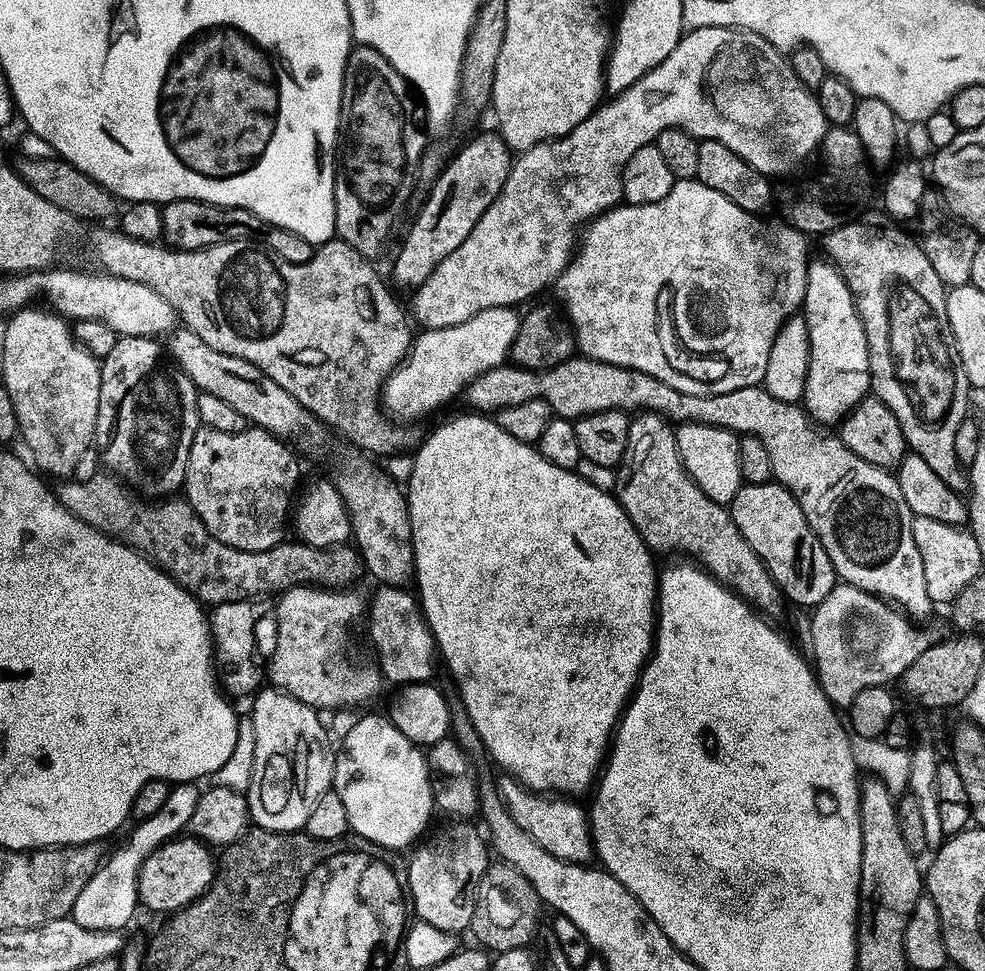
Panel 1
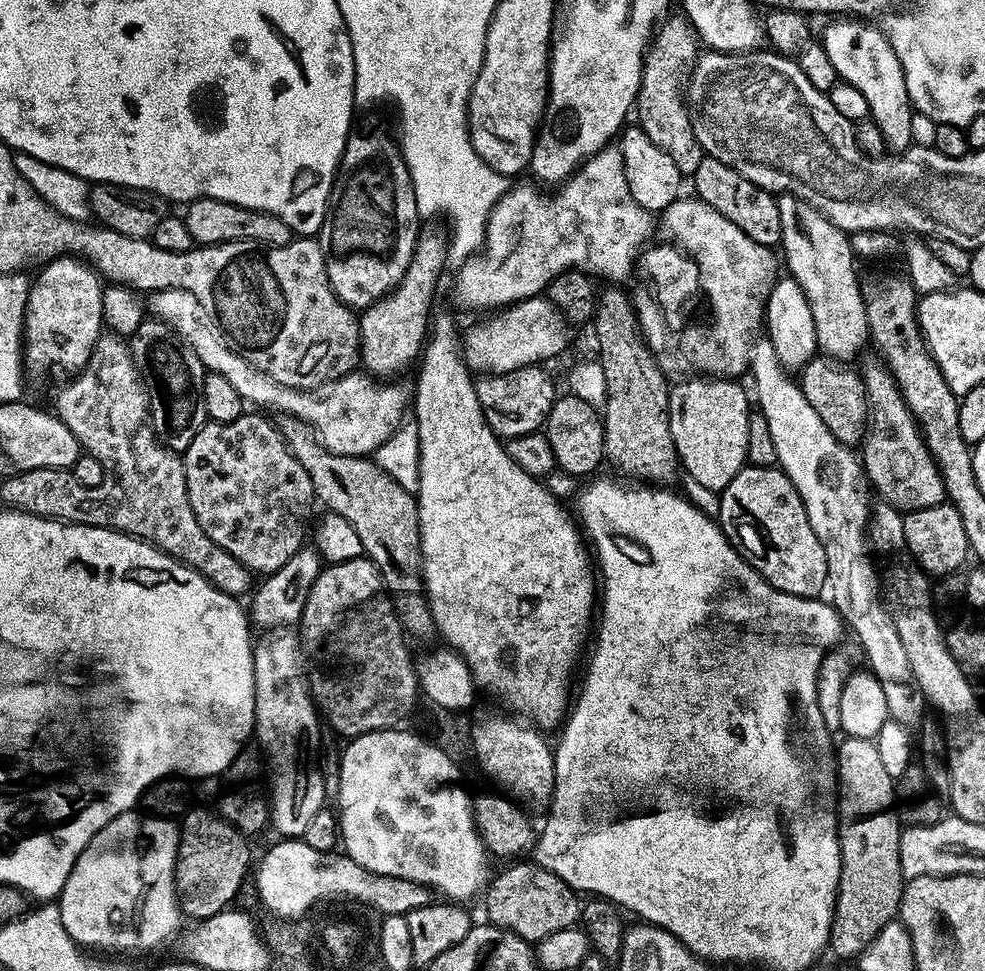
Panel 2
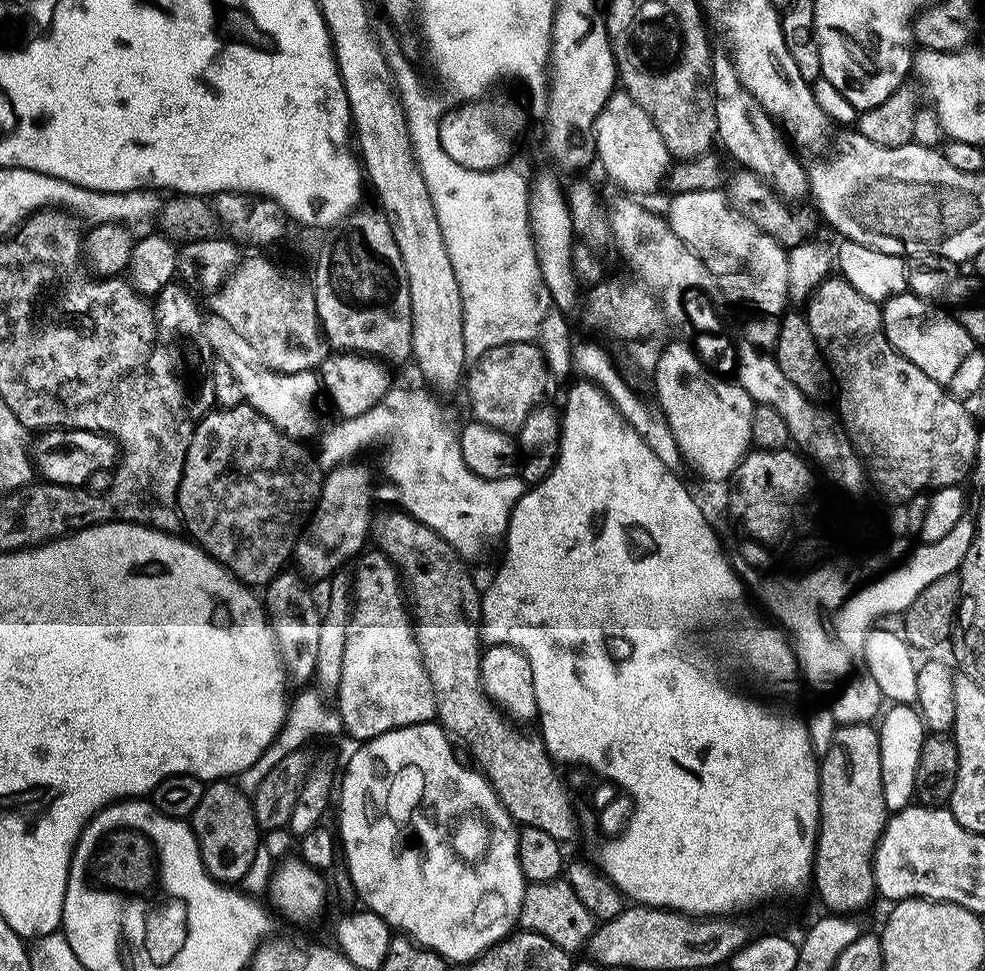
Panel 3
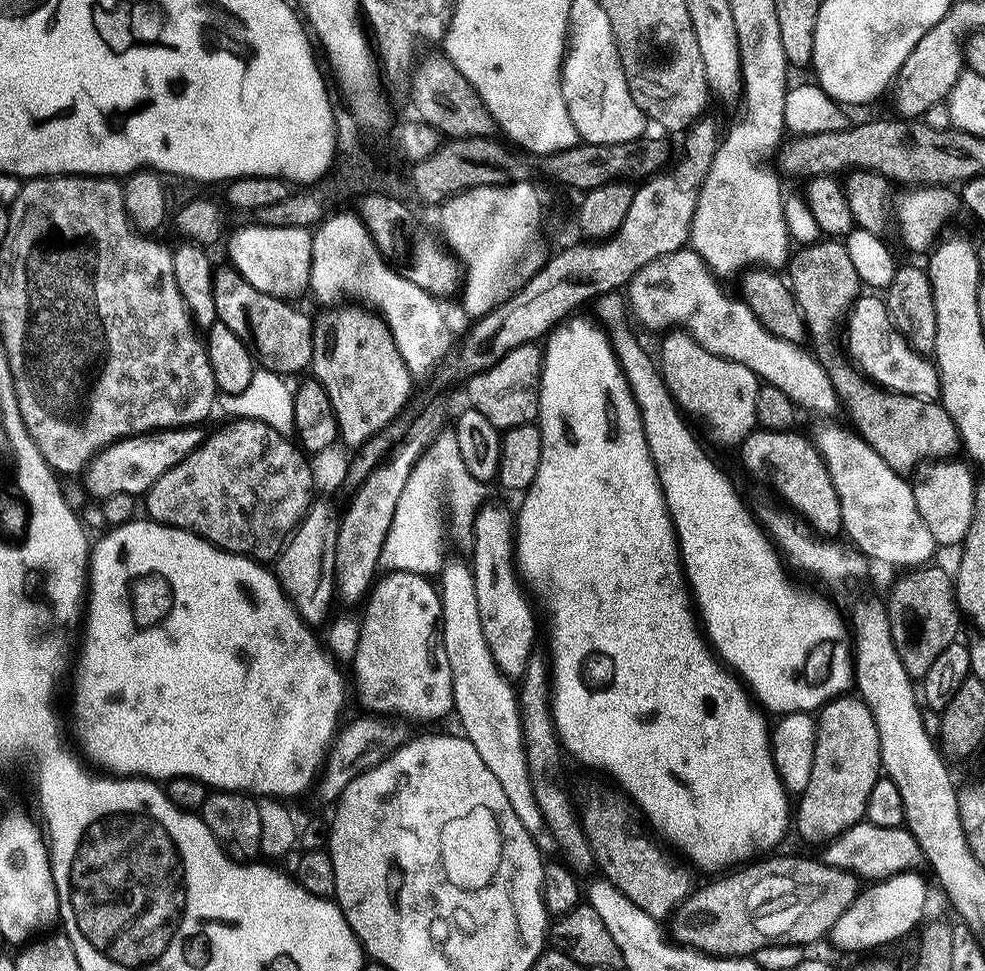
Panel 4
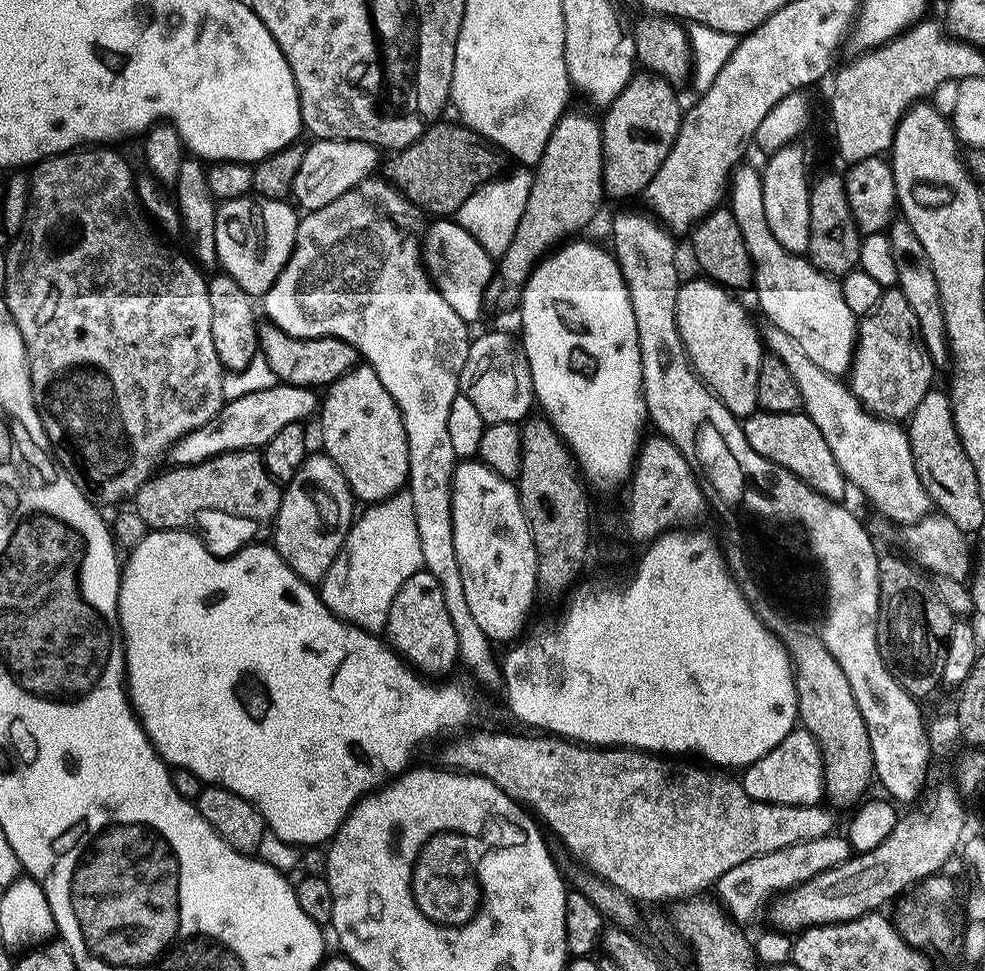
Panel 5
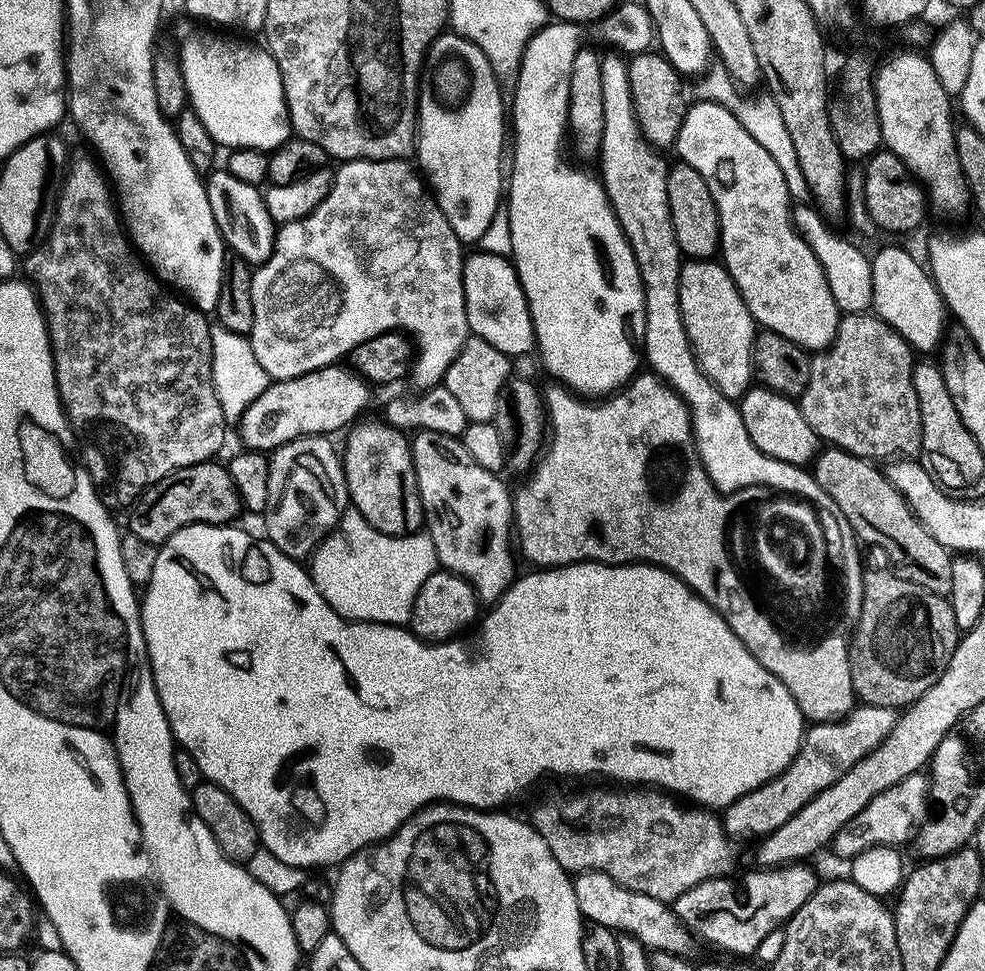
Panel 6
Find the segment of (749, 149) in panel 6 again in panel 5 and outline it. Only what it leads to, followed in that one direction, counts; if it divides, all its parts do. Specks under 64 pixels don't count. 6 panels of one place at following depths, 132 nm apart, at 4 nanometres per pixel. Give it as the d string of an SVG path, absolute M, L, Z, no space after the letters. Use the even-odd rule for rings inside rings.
M737 167L730 180L730 211L738 218L738 226L742 226L742 238L746 238L746 246L750 250L752 267L754 269L754 293L760 299L760 308L771 327L781 328L802 350L806 350L810 362L826 374L844 378L851 373L852 359L856 356L856 341L858 339L858 318L846 306L844 285L839 279L822 274L813 266L812 261L804 256L791 256L782 246L778 246L778 238L770 234L770 226L766 222L766 202L764 201L764 177L752 168Z

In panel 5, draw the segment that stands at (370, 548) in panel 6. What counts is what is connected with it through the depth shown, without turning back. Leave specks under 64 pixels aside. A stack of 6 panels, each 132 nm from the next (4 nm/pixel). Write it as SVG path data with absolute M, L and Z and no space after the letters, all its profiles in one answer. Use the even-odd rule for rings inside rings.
M401 494L384 504L372 506L367 509L364 517L353 523L351 532L344 541L344 549L339 558L334 562L330 574L326 574L322 587L319 589L320 597L324 599L324 605L331 608L342 620L347 620L355 628L365 630L375 629L375 624L382 620L381 610L392 607L394 598L424 568L422 558L422 542L418 534L418 522L414 514L414 498L410 494Z

